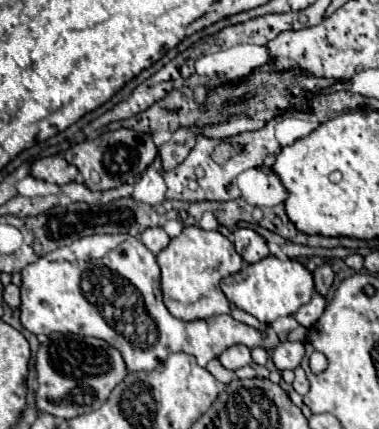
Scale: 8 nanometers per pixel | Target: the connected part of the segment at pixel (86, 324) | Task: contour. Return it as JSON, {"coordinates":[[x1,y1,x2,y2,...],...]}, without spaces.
{"coordinates":[[129,233,117,235,89,235,71,243,71,247,61,247,51,253,41,255,35,263,29,263,21,271,21,325,33,335,49,335,53,331,59,333,75,333,83,337,97,337,109,341,121,355,129,371,153,371,159,363,163,363,173,351,189,353,197,357,197,363,205,367,211,359,219,357,227,347,235,343,243,343,249,349,261,345,271,349,279,339,275,331,269,327,267,337,261,331,233,319,227,315,213,315,209,319,197,321,181,321,173,317,161,299,159,287,159,265,155,255,137,239,129,237]]}

